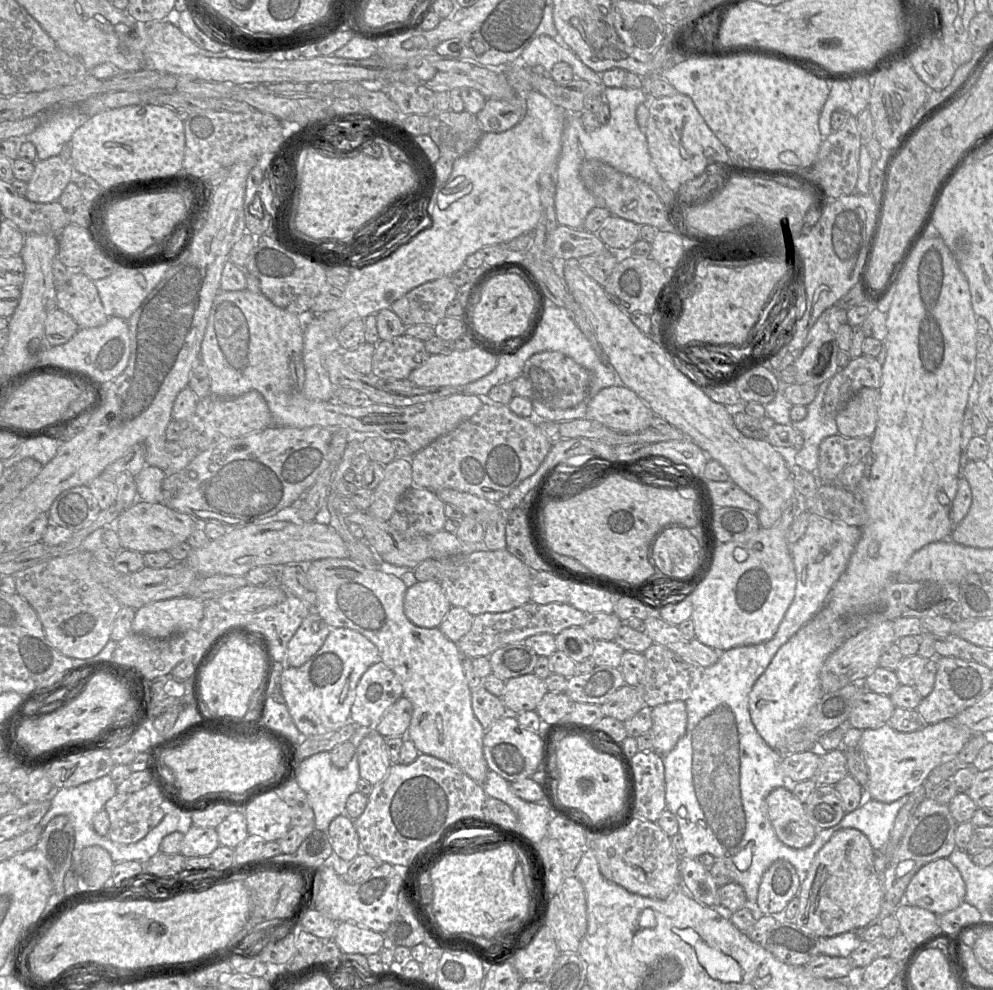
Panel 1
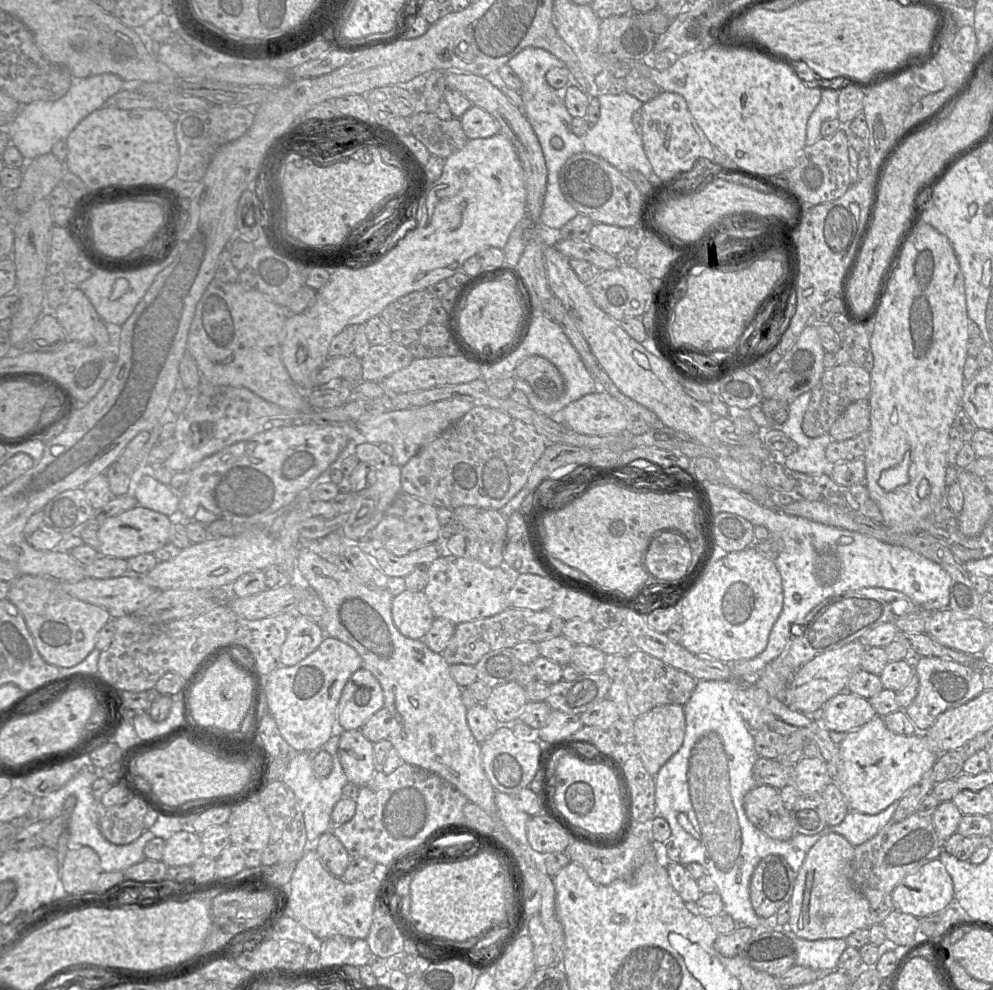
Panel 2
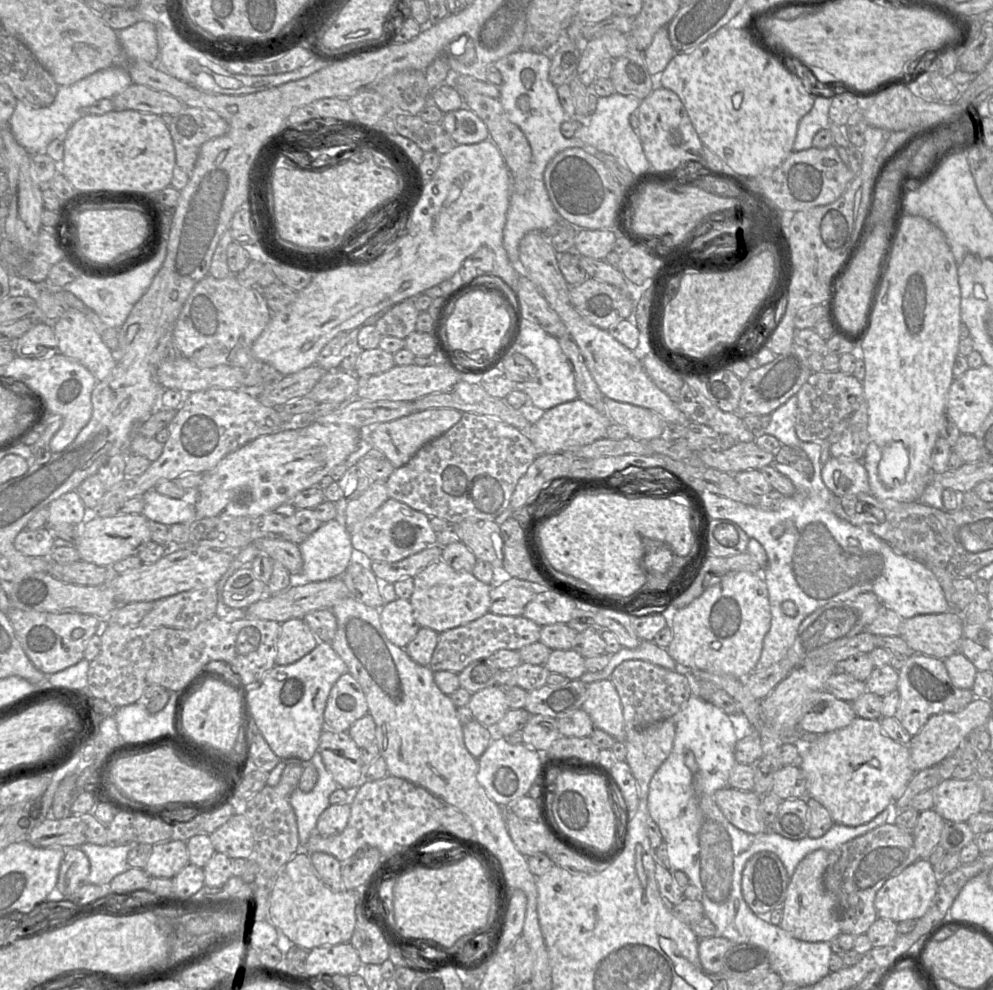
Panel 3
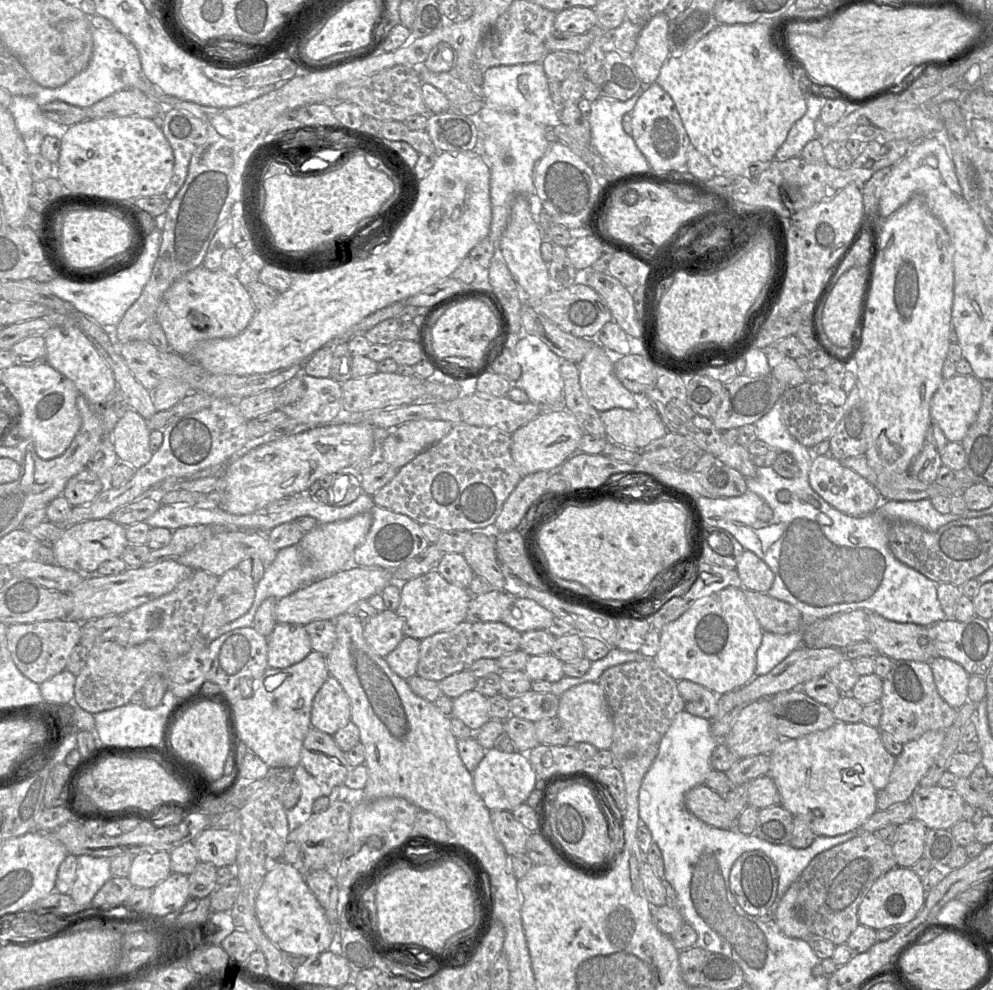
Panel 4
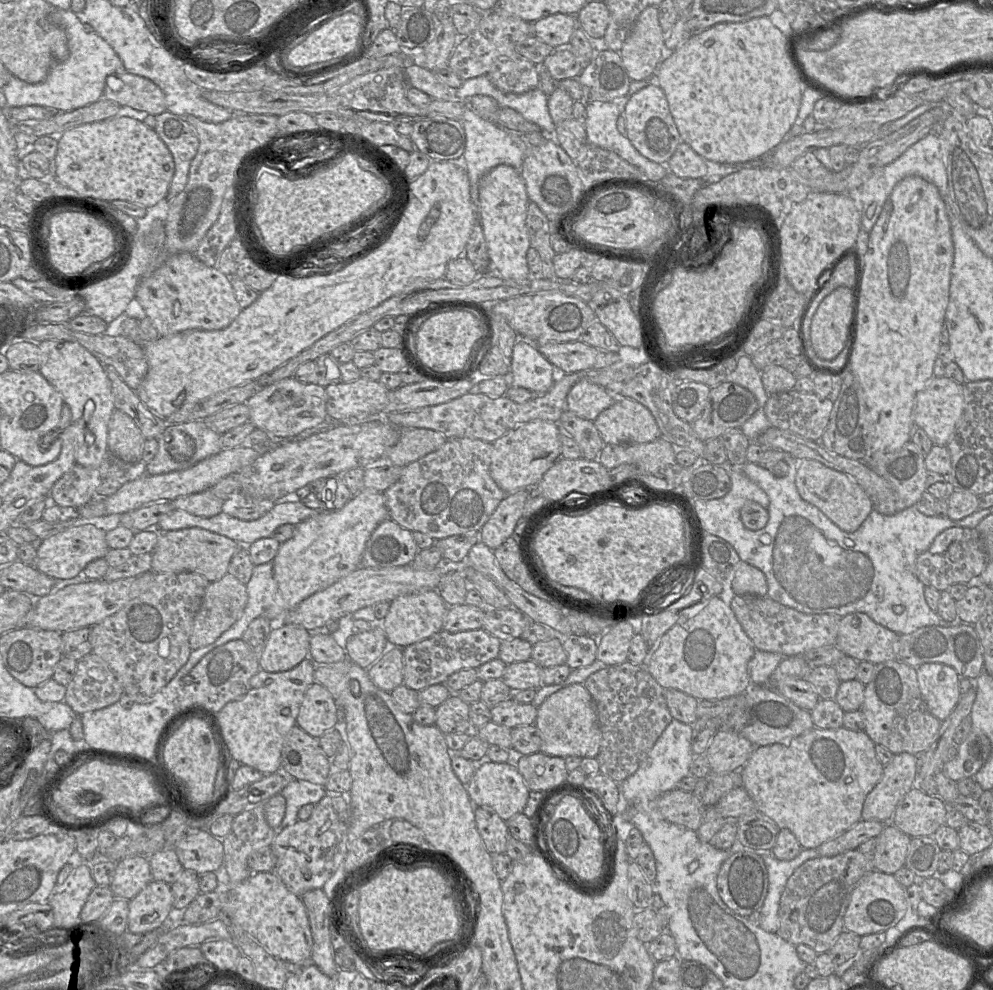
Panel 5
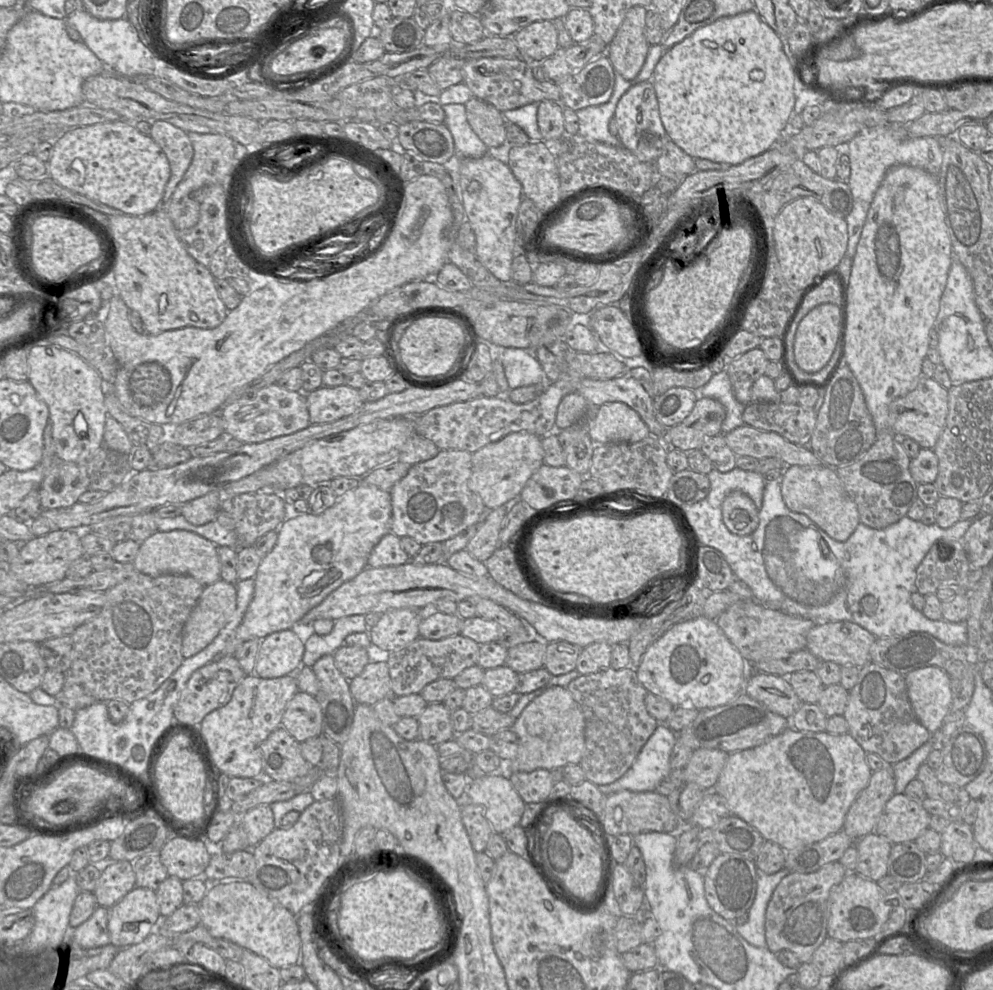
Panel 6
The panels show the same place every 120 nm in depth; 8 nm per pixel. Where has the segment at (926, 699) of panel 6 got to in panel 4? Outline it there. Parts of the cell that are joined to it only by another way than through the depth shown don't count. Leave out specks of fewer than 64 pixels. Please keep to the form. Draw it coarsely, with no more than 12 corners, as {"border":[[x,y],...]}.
{"border":[[944,657],[929,663],[938,693],[959,709],[969,701],[970,675]]}

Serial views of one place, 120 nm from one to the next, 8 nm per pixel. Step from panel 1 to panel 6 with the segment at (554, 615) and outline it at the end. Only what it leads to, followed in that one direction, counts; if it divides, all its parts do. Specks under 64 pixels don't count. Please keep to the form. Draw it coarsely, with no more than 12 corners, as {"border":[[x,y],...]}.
{"border":[[461,634],[419,637],[387,659],[392,694],[420,693],[476,665]]}

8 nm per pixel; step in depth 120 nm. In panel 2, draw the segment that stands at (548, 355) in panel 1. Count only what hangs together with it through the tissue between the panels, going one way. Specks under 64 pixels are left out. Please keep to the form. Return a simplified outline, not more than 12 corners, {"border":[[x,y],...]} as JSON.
{"border":[[542,356],[518,364],[515,377],[553,402],[566,391],[557,367]]}

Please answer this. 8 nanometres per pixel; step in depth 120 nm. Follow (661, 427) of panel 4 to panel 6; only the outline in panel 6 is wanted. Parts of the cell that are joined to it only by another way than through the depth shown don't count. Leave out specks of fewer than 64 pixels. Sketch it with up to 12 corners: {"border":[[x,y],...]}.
{"border":[[623,402],[592,408],[584,419],[596,445],[651,435]]}

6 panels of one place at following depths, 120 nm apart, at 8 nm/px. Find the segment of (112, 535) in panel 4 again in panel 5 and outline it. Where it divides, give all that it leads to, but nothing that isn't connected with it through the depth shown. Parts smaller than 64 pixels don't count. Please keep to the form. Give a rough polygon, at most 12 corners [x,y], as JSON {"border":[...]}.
{"border":[[73,526],[38,540],[34,567],[56,579],[82,577],[109,551],[106,532]]}

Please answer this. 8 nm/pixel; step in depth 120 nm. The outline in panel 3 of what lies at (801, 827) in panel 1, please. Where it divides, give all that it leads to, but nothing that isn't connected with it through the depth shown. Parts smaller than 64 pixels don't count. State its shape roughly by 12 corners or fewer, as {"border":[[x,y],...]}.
{"border":[[726,787],[714,800],[725,818],[750,834],[767,831],[761,796]]}

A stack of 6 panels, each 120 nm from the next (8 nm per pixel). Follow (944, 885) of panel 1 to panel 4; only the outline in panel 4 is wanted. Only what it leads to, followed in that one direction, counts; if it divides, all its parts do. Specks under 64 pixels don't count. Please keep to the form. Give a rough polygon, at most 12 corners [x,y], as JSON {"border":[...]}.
{"border":[[910,867],[879,877],[858,907],[859,924],[904,925],[926,891]]}

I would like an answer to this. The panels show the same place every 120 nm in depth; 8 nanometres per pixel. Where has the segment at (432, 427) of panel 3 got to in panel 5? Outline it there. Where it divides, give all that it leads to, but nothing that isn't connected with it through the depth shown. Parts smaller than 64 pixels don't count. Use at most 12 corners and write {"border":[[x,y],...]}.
{"border":[[401,429],[387,460],[405,467],[447,440],[431,429]]}

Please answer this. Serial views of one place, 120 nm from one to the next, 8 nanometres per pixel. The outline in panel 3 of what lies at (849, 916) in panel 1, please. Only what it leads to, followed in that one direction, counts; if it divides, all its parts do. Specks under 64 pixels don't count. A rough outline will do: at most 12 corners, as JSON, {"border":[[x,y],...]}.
{"border":[[827,850],[810,852],[790,878],[779,926],[796,939],[841,933],[823,883]]}

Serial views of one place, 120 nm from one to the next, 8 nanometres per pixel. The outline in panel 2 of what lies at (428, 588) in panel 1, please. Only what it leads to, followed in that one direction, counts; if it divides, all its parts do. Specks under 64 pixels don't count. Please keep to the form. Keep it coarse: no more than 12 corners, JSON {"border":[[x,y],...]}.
{"border":[[424,591],[393,598],[403,636],[421,639],[436,617]]}

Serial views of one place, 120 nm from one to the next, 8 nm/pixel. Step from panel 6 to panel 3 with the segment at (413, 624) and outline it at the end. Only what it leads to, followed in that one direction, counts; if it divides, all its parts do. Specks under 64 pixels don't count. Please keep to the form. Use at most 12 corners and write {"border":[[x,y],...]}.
{"border":[[440,559],[414,577],[420,628],[441,633],[490,610],[491,585]]}

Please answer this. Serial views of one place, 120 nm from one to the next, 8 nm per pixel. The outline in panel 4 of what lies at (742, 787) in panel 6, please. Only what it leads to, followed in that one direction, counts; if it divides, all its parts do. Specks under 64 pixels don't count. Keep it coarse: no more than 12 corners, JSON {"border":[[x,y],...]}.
{"border":[[836,722],[770,753],[780,805],[816,836],[859,828],[896,762]]}

